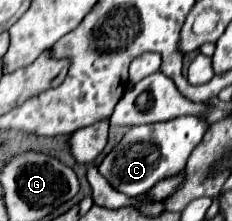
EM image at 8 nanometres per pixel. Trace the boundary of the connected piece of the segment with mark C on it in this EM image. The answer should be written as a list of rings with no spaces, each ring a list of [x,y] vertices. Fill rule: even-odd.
[[[196,115],[176,117],[172,121],[162,121],[156,125],[132,127],[122,137],[122,141],[104,157],[98,171],[116,191],[120,191],[128,197],[146,193],[158,181],[176,177],[184,171],[192,149],[202,141],[208,127],[210,127],[210,123],[204,117],[196,117]]]

